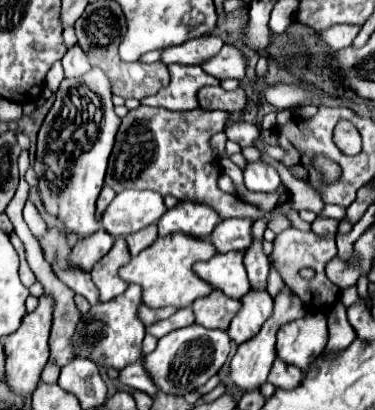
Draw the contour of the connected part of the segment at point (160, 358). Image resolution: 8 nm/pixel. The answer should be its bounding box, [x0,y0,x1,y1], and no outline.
[144,324,230,394]

